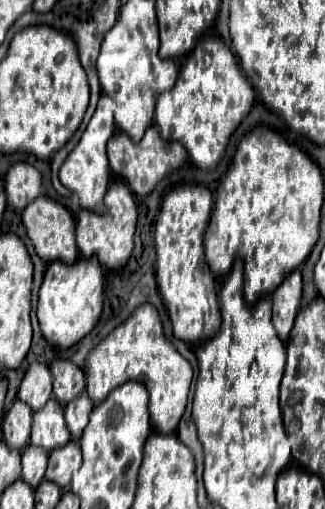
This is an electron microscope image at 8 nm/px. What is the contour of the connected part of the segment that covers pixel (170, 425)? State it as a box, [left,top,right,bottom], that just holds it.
[86,303,192,433]

